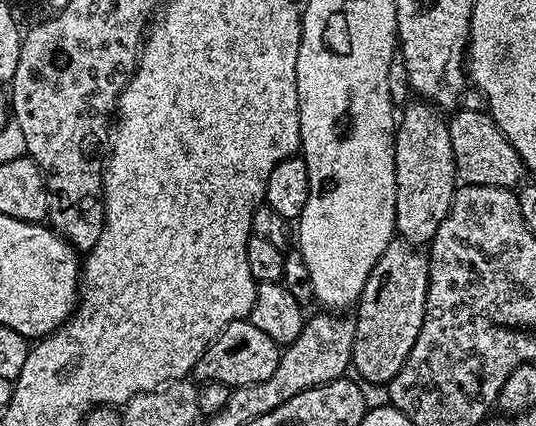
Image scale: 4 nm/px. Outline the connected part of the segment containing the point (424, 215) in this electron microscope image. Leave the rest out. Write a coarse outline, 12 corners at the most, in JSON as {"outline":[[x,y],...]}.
{"outline":[[397,118],[395,228],[426,247],[457,189],[448,119]]}

